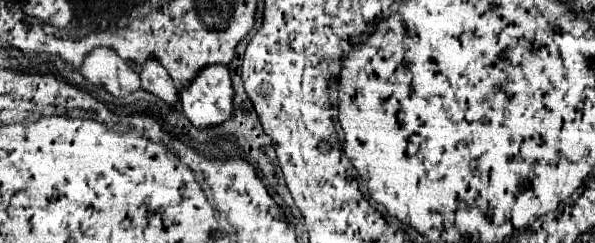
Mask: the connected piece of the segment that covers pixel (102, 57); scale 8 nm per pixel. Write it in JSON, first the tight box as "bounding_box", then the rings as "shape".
{"bounding_box":[79,47,141,97],"shape":[[[95,47],[89,51],[79,71],[87,81],[115,97],[123,97],[141,87],[139,75],[111,47]]]}

